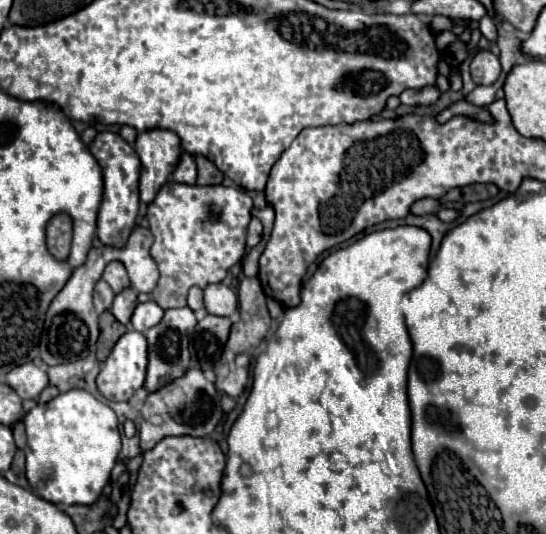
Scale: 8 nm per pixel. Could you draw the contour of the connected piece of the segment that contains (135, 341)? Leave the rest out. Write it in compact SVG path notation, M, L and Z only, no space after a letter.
M138 331L124 333L104 361L96 385L108 401L128 401L144 383L148 365L146 339Z

